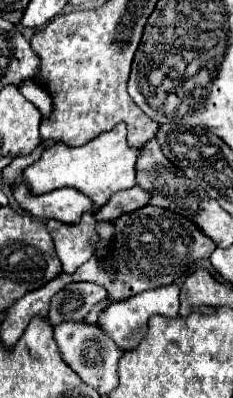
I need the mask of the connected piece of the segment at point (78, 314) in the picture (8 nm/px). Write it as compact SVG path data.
M71 283L51 299L49 321L59 325L63 321L77 321L87 317L91 307L107 297L107 291L97 283Z

